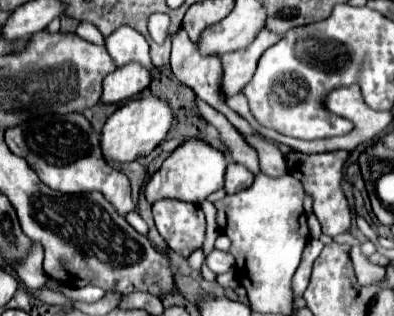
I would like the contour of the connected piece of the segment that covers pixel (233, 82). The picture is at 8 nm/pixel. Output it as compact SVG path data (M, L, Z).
M263 28L257 34L253 44L249 44L247 48L241 48L237 52L227 52L225 56L221 56L221 60L225 64L225 82L223 82L225 96L233 96L245 88L245 84L255 74L255 68L257 68L261 54L267 48L271 48L273 44L277 44L277 40L281 40L281 34L269 32L267 28Z

